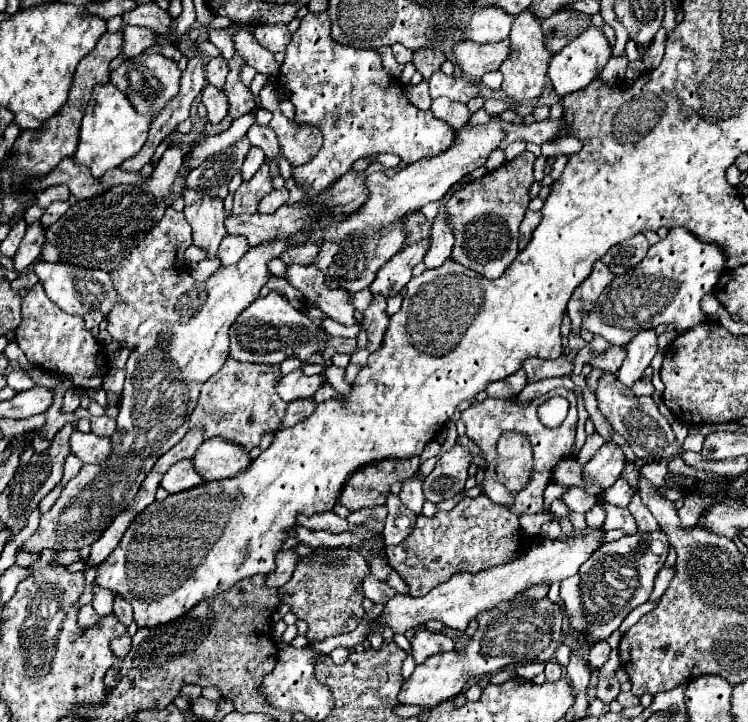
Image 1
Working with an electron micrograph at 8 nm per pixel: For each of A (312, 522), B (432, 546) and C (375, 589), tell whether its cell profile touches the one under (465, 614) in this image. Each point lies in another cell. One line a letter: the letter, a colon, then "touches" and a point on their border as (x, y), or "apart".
A: apart
B: touches (470, 572)
C: touches (390, 598)

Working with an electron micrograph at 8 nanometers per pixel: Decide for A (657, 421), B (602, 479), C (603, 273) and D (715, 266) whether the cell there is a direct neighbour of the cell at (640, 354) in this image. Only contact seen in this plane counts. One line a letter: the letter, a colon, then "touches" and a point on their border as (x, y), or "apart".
A: touches (622, 382)
B: apart
C: apart
D: touches (637, 332)

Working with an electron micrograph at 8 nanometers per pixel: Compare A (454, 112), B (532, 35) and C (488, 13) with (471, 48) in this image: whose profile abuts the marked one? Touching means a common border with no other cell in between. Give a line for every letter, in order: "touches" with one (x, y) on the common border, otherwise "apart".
A: apart
B: touches (508, 53)
C: touches (487, 42)

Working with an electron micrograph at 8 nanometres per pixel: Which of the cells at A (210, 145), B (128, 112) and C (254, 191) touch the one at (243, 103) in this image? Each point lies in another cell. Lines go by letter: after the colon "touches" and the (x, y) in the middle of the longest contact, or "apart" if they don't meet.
A: touches (241, 116)
B: apart
C: apart

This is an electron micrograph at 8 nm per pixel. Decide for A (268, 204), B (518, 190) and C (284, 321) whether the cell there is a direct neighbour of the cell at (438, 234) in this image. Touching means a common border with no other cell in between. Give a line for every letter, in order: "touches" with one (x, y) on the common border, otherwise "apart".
A: apart
B: touches (450, 230)
C: apart

